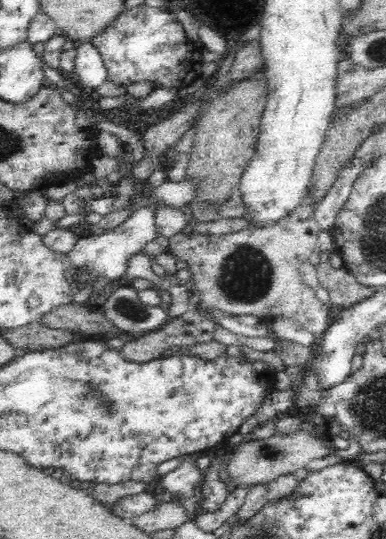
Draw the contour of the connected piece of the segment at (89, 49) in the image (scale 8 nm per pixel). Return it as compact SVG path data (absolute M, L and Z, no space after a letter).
M91 44L77 46L77 58L75 58L75 70L73 72L79 76L79 86L89 86L95 90L99 86L103 86L109 78L105 58Z

